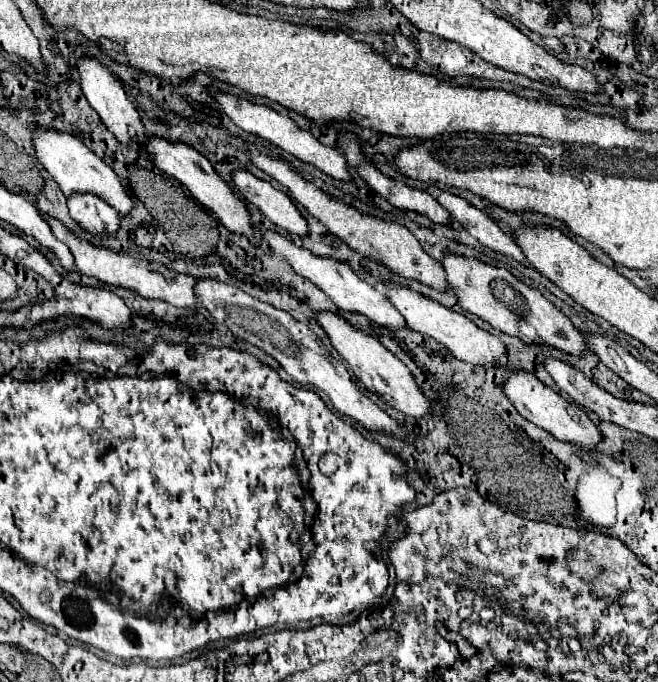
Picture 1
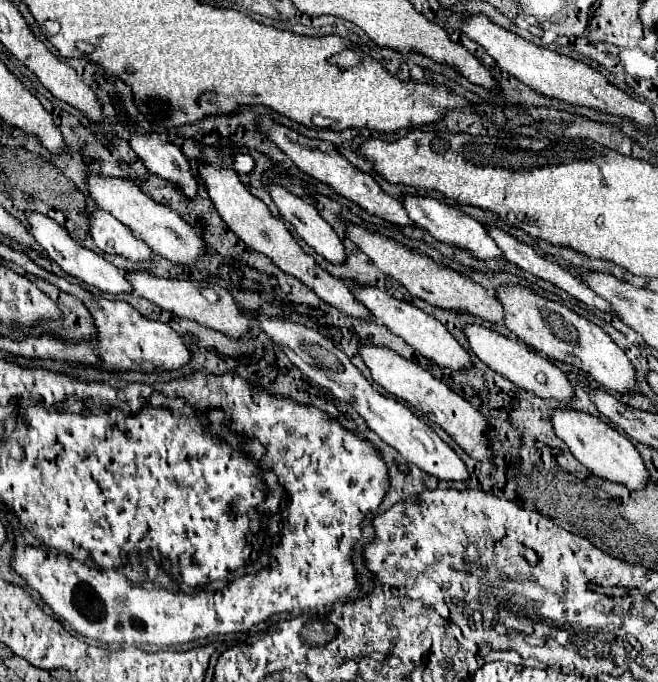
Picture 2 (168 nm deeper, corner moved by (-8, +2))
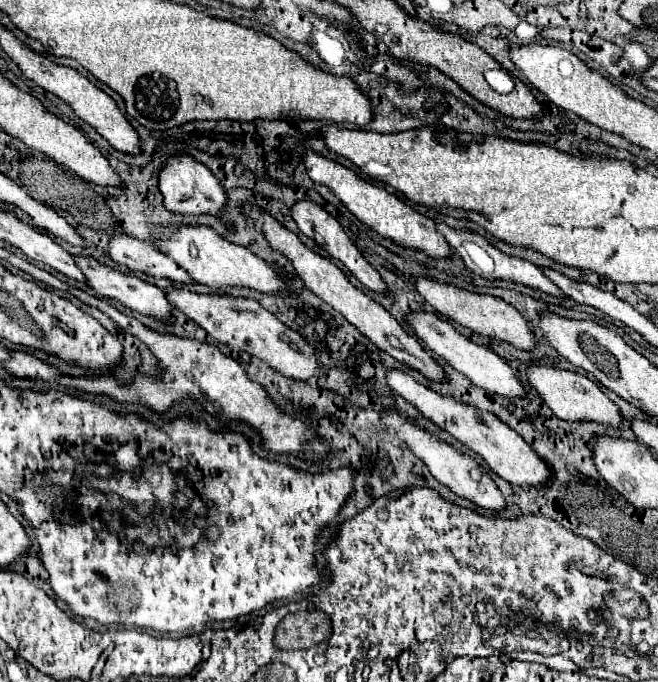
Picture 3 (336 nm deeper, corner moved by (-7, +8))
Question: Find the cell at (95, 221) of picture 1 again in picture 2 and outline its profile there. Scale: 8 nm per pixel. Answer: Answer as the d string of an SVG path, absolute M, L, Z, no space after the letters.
M97 210L91 214L91 236L101 252L119 254L133 262L153 262L153 252L137 240L127 226L115 220L109 212Z

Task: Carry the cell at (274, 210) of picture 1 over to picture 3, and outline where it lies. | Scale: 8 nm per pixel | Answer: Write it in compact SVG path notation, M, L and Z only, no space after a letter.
M298 200L298 202L292 206L292 218L294 218L294 222L298 224L298 228L300 228L302 234L306 234L308 238L320 242L320 246L322 246L332 258L340 260L366 288L376 290L376 292L384 292L384 290L386 290L386 284L382 282L380 274L366 262L366 258L356 250L356 246L354 246L354 244L350 242L350 238L346 236L346 232L344 232L342 226L338 224L338 220L336 220L334 216L330 216L324 208L320 208L318 204L314 204L314 202L310 202L310 200Z

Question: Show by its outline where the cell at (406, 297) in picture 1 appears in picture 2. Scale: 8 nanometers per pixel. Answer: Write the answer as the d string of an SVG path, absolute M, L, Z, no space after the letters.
M471 324L465 328L465 336L471 344L471 352L483 360L491 370L499 372L501 376L505 376L507 380L511 380L515 386L539 396L539 398L553 398L557 402L569 404L575 398L575 388L571 384L571 380L547 358L543 358L541 354L533 352L527 346L521 346L517 340L511 340L507 336L501 336L489 328Z

